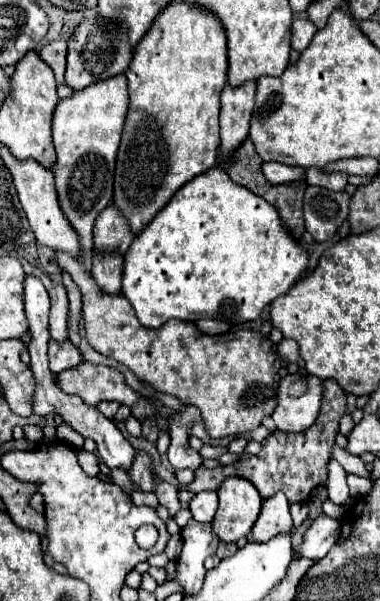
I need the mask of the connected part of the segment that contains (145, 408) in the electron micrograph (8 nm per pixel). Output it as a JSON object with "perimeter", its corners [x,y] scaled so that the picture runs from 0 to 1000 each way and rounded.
{"perimeter":[[[213,602],[208,609],[155,621],[150,624],[150,639],[171,656],[203,656],[234,676],[255,676],[271,666],[297,666],[297,669],[313,669],[313,672],[334,672],[345,679],[350,692],[366,696],[366,699],[371,696],[397,696],[408,689],[403,676],[376,659],[366,659],[355,649],[345,649],[329,639],[324,622],[303,612],[287,612],[287,609],[255,609],[255,606],[239,606],[239,602]]]}

